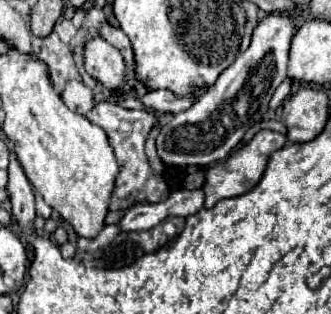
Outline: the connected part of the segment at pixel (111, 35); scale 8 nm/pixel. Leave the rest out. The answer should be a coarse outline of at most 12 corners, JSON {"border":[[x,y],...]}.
{"border":[[109,23],[101,37],[121,51],[127,69],[135,67],[129,37]]}

